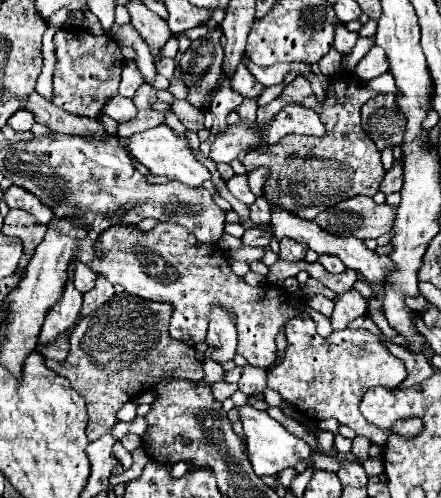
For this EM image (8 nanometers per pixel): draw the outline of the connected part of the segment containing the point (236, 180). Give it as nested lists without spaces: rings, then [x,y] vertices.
[[[243,174],[243,176],[233,176],[233,178],[229,178],[227,180],[227,188],[229,188],[229,192],[237,198],[237,200],[241,200],[243,204],[253,204],[255,202],[255,196],[251,194],[251,190],[249,190],[249,184],[247,184],[247,174]]]

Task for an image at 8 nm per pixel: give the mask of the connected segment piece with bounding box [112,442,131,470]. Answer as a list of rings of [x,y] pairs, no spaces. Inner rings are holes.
[[[117,442],[117,444],[112,447],[112,454],[121,462],[121,466],[123,466],[125,470],[131,468],[131,454],[121,446],[121,442]]]

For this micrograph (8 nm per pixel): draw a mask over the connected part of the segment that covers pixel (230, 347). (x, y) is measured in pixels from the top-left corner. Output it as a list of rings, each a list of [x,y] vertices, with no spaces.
[[[213,308],[211,310],[209,330],[207,330],[205,340],[209,346],[217,348],[211,354],[213,360],[225,362],[235,356],[237,332],[235,332],[235,320],[231,320],[231,312],[227,312],[227,308]]]

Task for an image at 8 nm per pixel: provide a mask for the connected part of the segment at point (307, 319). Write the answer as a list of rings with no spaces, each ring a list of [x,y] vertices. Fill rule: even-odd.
[[[295,316],[285,324],[287,350],[279,366],[267,370],[267,386],[277,390],[285,402],[293,404],[305,418],[319,422],[335,418],[339,424],[355,430],[357,436],[365,436],[373,444],[385,444],[387,432],[373,426],[359,412],[363,394],[369,388],[385,386],[395,388],[407,378],[407,370],[399,358],[395,358],[375,334],[369,330],[335,330],[329,338],[321,338],[315,330],[311,316]]]

